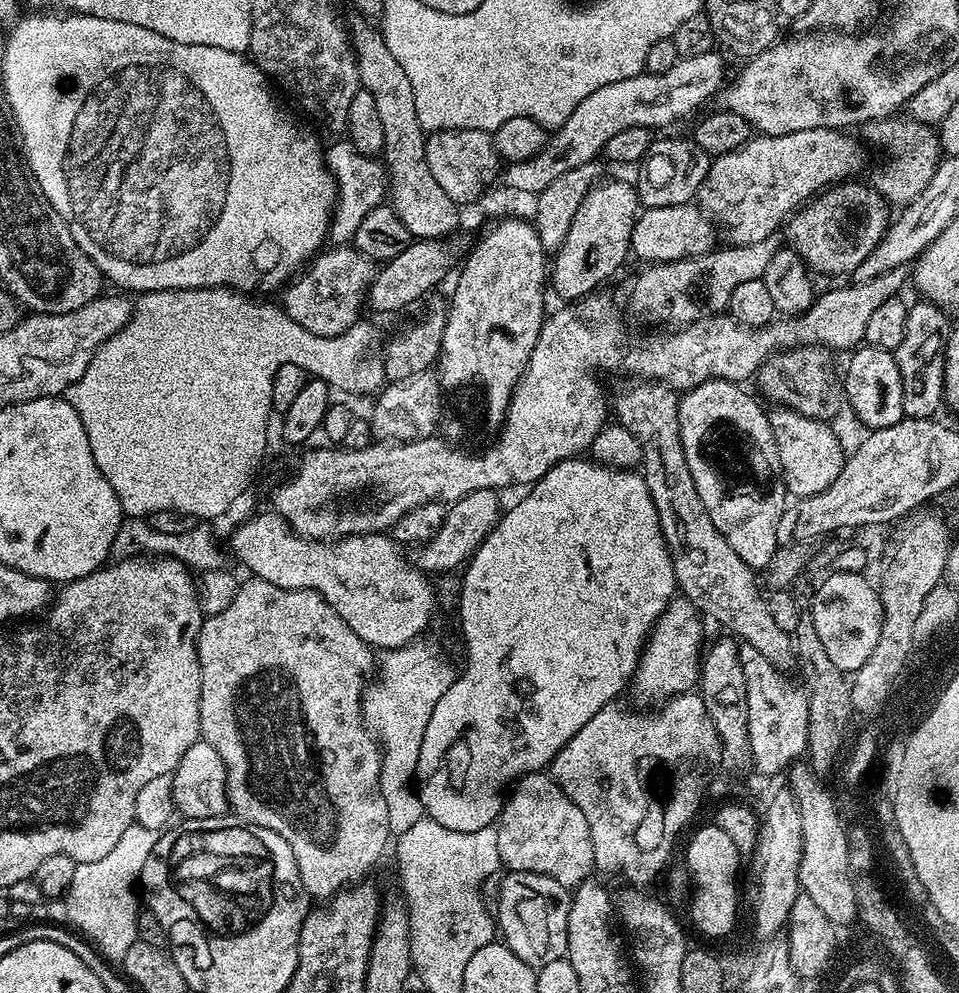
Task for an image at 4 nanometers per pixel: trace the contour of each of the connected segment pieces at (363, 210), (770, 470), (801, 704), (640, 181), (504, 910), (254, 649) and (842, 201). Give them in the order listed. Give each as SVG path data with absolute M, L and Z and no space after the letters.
M340 138L337 144L327 145L326 163L336 179L336 206L330 216L330 236L337 245L344 246L353 239L362 220L376 207L383 205L386 200L388 173L377 157L366 152L360 152L352 141Z
M707 380L698 386L687 389L680 396L680 409L678 410L678 426L680 427L680 437L682 438L682 450L686 454L686 466L690 466L690 474L698 486L698 498L702 498L702 506L706 506L706 514L710 514L710 522L718 526L718 534L730 542L734 549L734 554L746 562L754 570L767 569L781 547L780 541L780 519L784 516L784 496L786 489L784 486L784 475L782 474L782 462L778 458L778 446L776 445L776 433L768 421L768 412L763 408L750 393L739 383L731 380Z
M741 643L740 657L746 673L750 764L764 775L761 777L772 778L775 772L783 773L807 753L808 694L799 683L791 684L789 677L762 658L754 646Z
M653 139L648 155L639 165L640 177L634 180L641 205L644 208L661 208L693 203L700 195L700 187L706 182L712 162L713 157L709 156L706 150L702 150L702 146L698 146L695 139Z
M509 871L507 875L500 884L500 901L496 908L494 904L494 916L503 943L536 970L546 962L565 959L568 954L568 923L572 901L569 889L554 882L554 878L537 872Z
M255 578L245 579L241 583L238 594L234 594L234 602L230 602L222 614L205 619L196 649L200 659L200 735L206 743L214 746L214 750L218 750L218 754L222 754L222 762L228 770L228 803L231 811L243 823L274 830L274 834L286 838L286 846L290 846L298 866L301 885L309 897L320 896L331 888L339 889L367 877L364 875L375 866L384 847L390 844L386 798L382 798L380 789L382 753L376 737L364 725L364 715L360 709L366 687L364 676L371 677L374 672L373 649L362 638L358 638L354 630L350 630L348 623L317 592L286 590Z
M841 182L821 191L787 221L786 229L788 228L788 236L792 239L789 240L791 247L795 248L800 259L813 273L825 272L828 276L844 276L847 272L848 275L855 273L856 268L862 266L862 262L866 262L868 255L880 245L880 240L888 230L890 205L884 195L876 191L871 183L852 183L856 182Z

